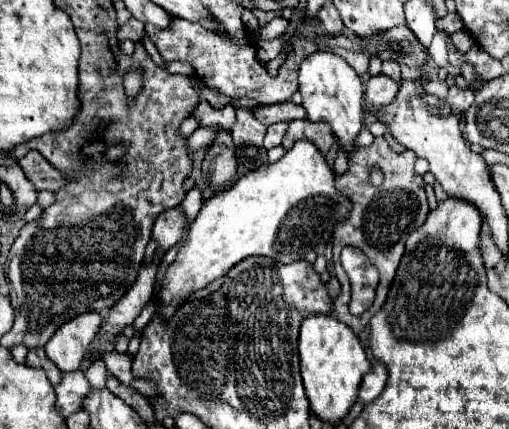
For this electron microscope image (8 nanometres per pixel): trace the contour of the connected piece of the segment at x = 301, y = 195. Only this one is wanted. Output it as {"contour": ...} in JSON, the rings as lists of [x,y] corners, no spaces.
{"contour":[[[299,140],[281,160],[241,176],[227,190],[207,198],[187,242],[161,282],[161,314],[171,318],[189,294],[221,278],[243,258],[269,256],[291,264],[303,260],[319,244],[329,242],[335,226],[351,214],[351,200],[335,188],[335,178],[325,154],[313,142]]]}

